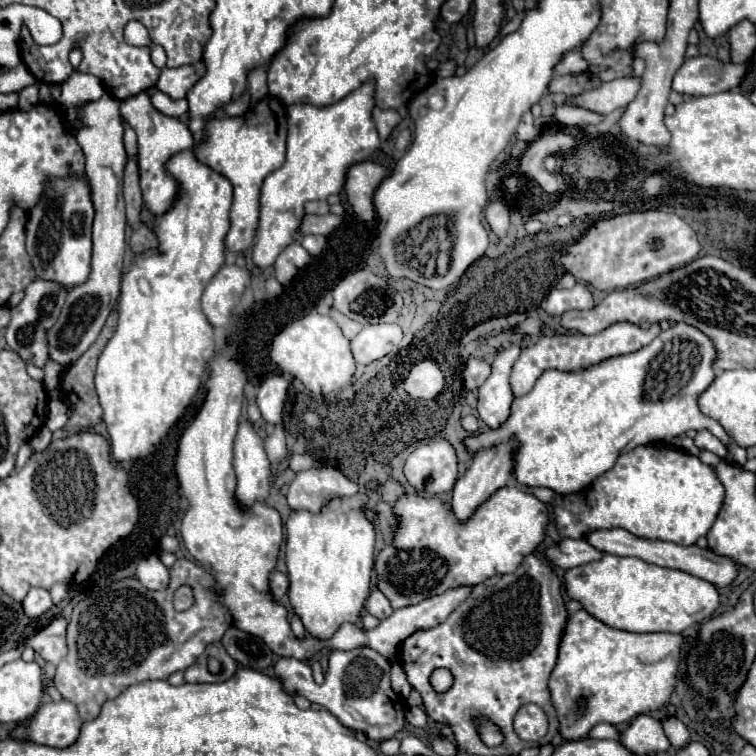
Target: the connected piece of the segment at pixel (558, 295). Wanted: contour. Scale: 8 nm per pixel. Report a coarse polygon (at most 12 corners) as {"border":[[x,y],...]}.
{"border":[[582,283],[554,289],[542,309],[558,317],[568,309],[592,309],[592,293]]}

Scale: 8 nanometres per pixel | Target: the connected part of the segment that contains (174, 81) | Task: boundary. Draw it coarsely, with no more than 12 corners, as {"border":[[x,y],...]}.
{"border":[[204,63],[162,69],[156,89],[170,99],[204,75]]}

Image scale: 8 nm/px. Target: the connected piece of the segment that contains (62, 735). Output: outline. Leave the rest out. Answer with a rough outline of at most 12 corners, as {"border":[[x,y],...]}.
{"border":[[40,705],[14,737],[64,749],[82,727],[76,705]]}

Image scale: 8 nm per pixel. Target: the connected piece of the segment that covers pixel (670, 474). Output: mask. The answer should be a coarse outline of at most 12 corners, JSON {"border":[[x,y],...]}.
{"border":[[670,443],[554,493],[560,537],[622,527],[694,545],[724,487]]}

